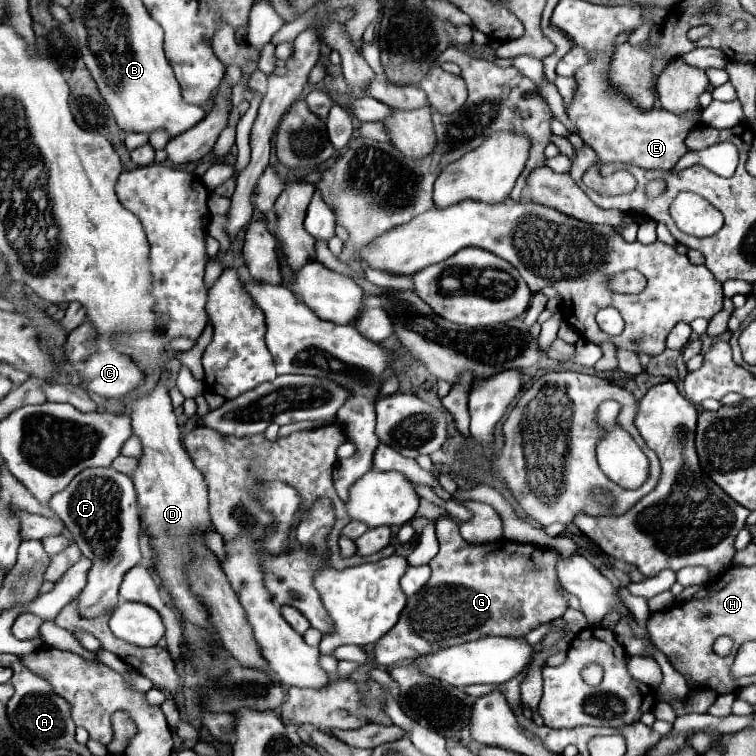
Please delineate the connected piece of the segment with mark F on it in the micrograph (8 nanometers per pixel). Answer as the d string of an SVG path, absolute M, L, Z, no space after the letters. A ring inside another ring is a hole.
M90 467L78 473L64 491L50 499L50 509L54 509L56 515L66 523L82 555L92 561L92 567L88 571L88 583L74 597L78 613L86 619L94 619L112 611L120 601L118 589L126 571L130 571L142 559L138 543L140 517L138 503L134 499L132 479L112 467Z

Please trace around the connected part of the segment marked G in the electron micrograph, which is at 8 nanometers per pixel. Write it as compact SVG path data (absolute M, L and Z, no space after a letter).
M438 517L436 535L440 551L430 561L432 577L418 595L408 599L396 627L374 645L374 663L390 667L486 635L524 637L568 609L568 601L556 589L560 583L554 551L508 539L468 543L450 517Z

